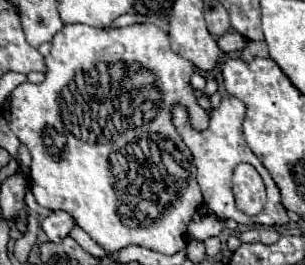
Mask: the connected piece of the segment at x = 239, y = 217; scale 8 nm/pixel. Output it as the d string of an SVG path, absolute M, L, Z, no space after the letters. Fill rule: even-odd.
M225 95L221 99L221 105L217 109L211 111L211 127L203 129L203 131L197 131L189 117L187 117L187 109L183 105L173 105L171 107L171 121L177 129L177 133L181 135L183 143L189 147L189 151L193 153L193 159L195 159L195 165L197 165L197 181L199 181L199 187L201 187L201 193L203 193L203 199L205 199L205 205L219 217L219 219L233 219L241 225L283 225L289 221L287 213L285 213L285 207L281 205L281 195L279 195L279 189L271 177L271 173L263 167L263 163L253 155L253 151L247 147L245 139L243 139L243 133L241 133L241 123L243 123L243 117L245 117L245 103L233 95ZM233 161L247 161L251 163L259 175L263 177L265 181L265 187L267 187L267 205L265 209L259 213L259 215L245 215L237 209L235 201L233 201L233 191L231 191L231 173L233 173Z

